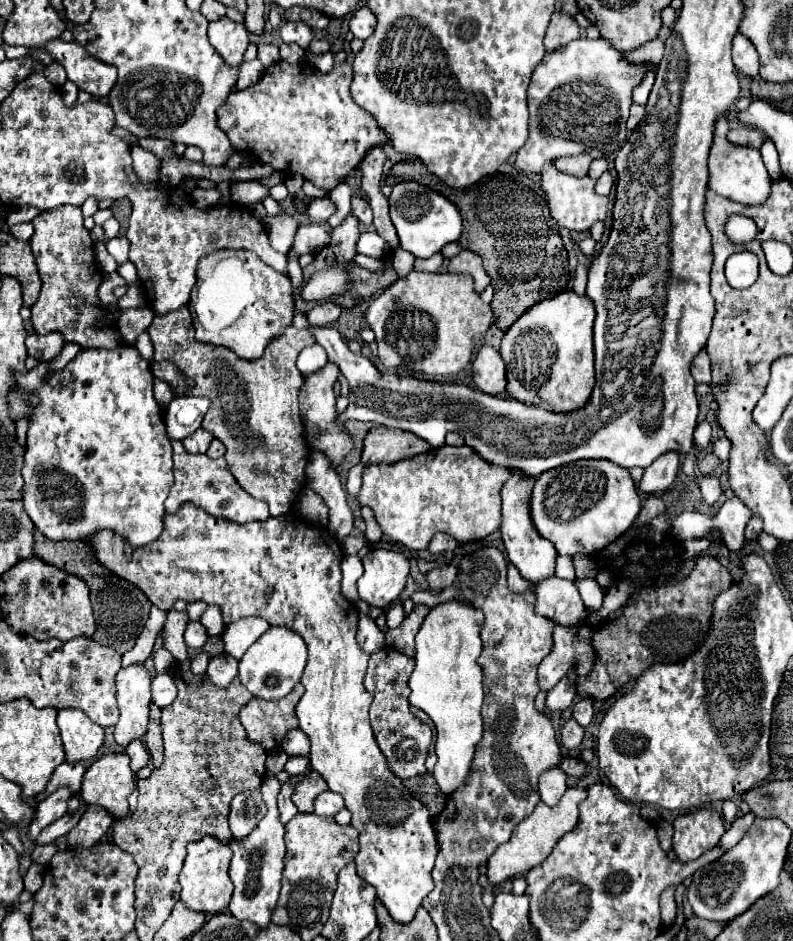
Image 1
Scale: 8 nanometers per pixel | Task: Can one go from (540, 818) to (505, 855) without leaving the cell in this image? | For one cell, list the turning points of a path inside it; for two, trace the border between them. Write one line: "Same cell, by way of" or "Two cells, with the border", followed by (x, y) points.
Same cell, by way of (532, 839)

